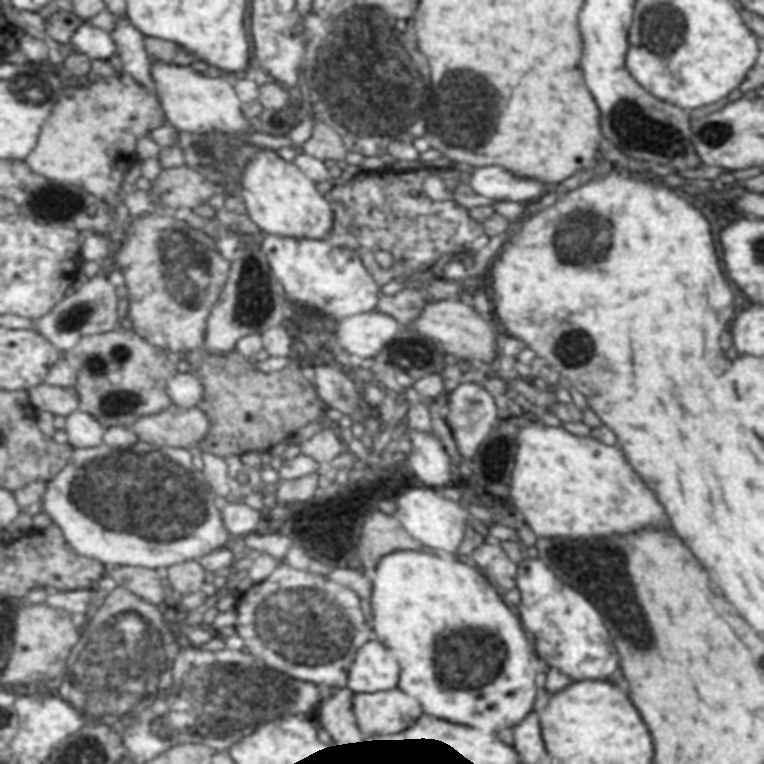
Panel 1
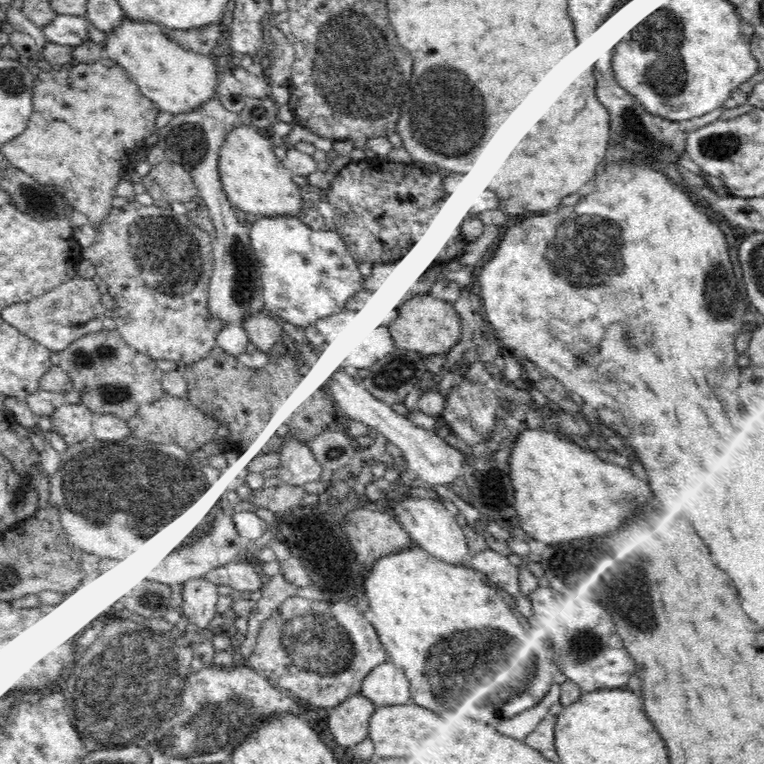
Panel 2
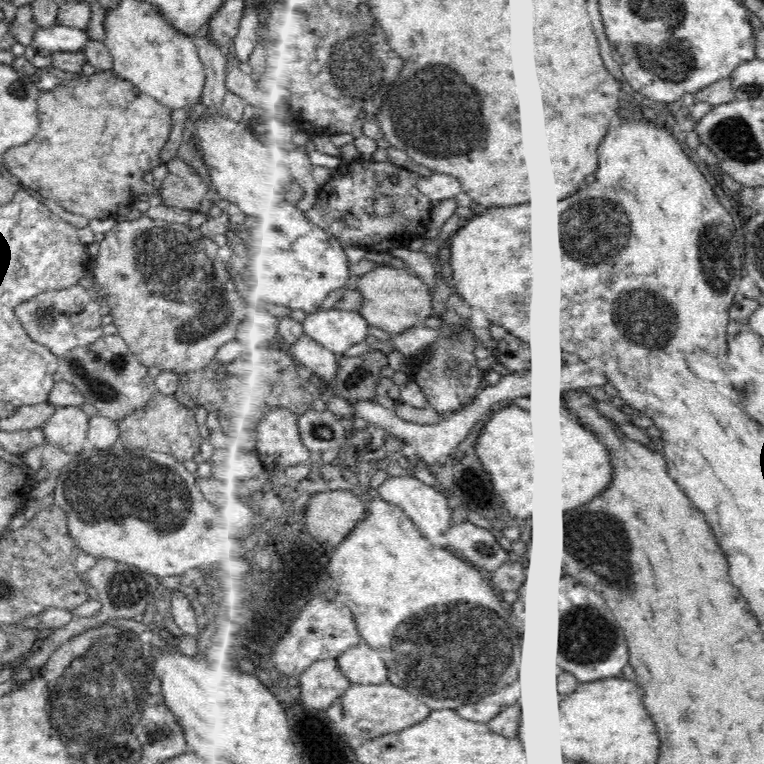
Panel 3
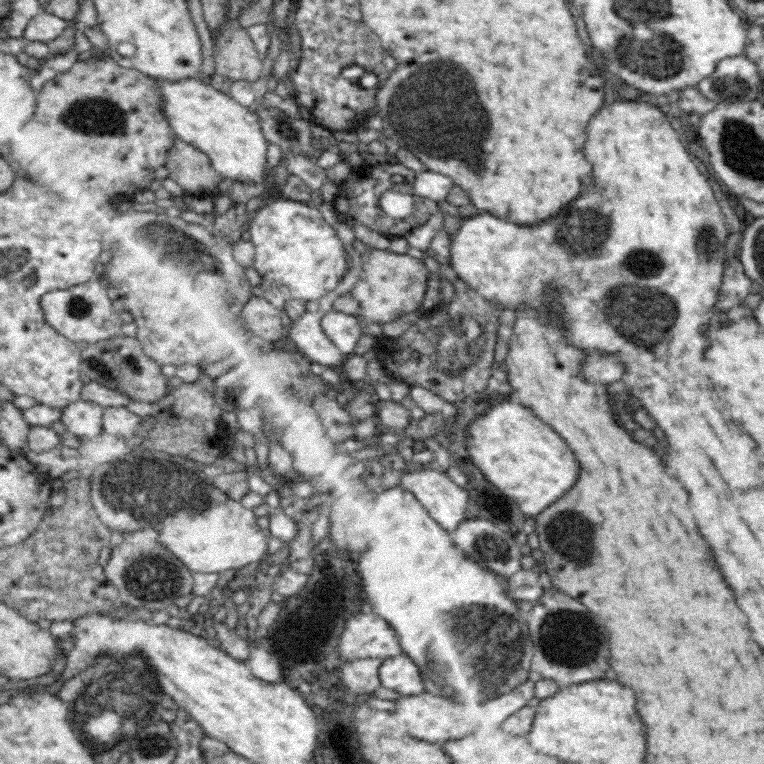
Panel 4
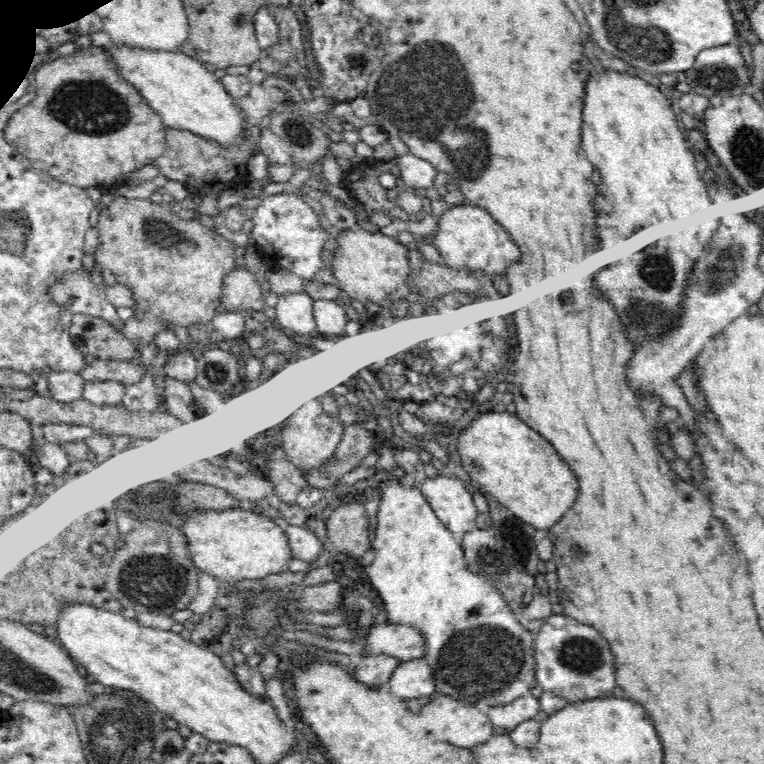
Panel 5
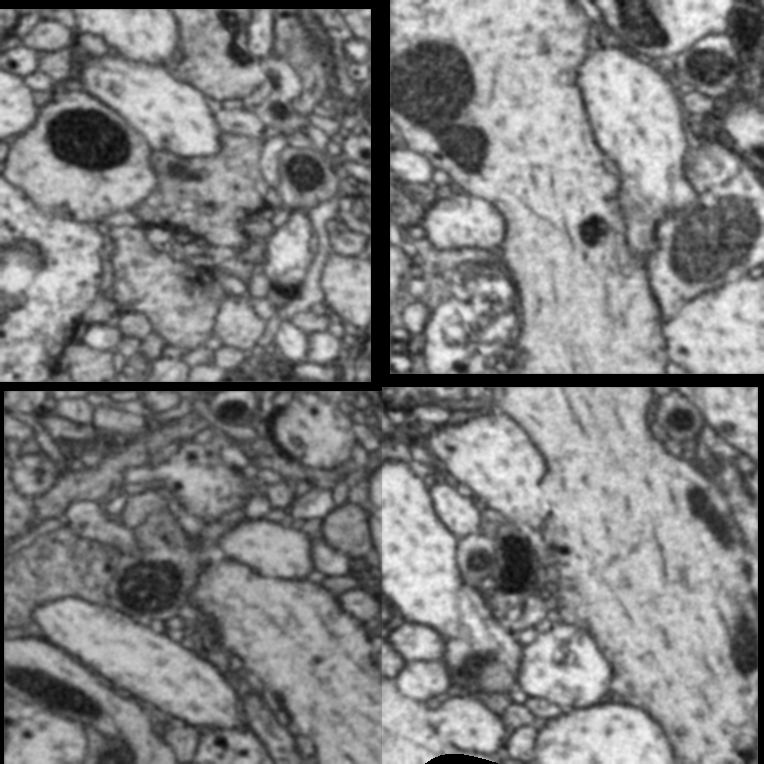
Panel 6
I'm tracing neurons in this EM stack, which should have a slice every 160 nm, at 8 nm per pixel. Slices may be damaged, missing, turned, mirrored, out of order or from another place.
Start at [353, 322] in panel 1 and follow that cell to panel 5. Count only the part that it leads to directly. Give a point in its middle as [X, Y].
[331, 317]

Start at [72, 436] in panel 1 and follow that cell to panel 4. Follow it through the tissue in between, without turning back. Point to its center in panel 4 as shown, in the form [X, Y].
[86, 420]

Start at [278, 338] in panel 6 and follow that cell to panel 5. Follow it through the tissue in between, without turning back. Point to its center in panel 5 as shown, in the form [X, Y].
[295, 311]

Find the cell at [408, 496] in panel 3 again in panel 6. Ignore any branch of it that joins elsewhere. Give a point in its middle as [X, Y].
[459, 514]

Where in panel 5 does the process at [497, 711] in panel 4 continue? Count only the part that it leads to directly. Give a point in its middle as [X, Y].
[508, 717]

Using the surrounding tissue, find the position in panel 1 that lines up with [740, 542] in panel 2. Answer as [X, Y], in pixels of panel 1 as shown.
[718, 531]

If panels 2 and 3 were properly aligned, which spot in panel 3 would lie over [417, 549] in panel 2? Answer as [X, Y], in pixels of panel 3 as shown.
[393, 533]

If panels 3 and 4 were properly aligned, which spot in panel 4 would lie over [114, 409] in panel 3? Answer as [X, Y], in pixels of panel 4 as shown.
[135, 408]

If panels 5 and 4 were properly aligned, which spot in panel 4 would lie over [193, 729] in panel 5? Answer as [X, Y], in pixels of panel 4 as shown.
[189, 718]

